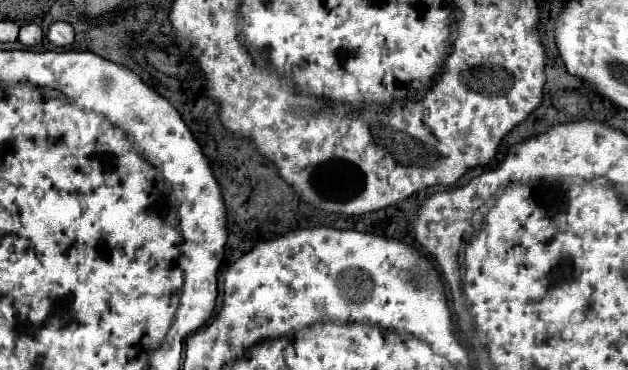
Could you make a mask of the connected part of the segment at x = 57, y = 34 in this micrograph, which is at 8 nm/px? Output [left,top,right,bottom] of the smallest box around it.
[46,22,74,46]

